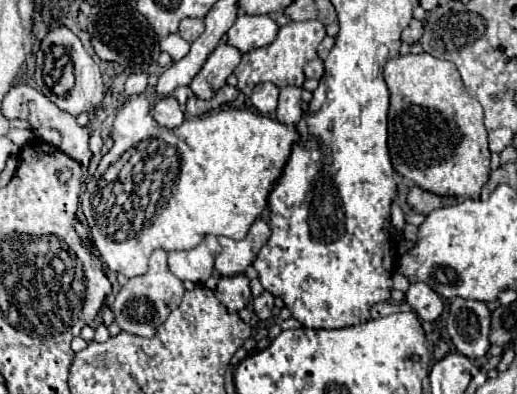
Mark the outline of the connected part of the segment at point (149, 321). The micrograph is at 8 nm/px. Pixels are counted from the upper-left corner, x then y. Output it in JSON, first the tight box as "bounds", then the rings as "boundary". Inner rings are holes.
{"bounds":[112,250,184,338],"boundary":[[[154,250],[152,256],[150,256],[150,260],[148,260],[148,272],[142,274],[142,276],[130,278],[120,288],[120,292],[116,294],[116,300],[112,304],[112,312],[116,316],[116,324],[124,332],[150,338],[166,322],[166,318],[170,316],[170,312],[178,308],[178,304],[182,300],[182,294],[184,294],[184,286],[170,272],[170,268],[166,264],[166,256],[168,254],[164,250]]]}

